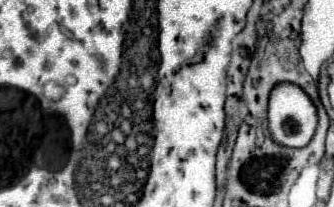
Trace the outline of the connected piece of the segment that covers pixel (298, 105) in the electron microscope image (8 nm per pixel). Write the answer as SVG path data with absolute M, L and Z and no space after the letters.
M281 83L269 97L269 131L283 147L305 147L317 127L317 109L303 89Z

